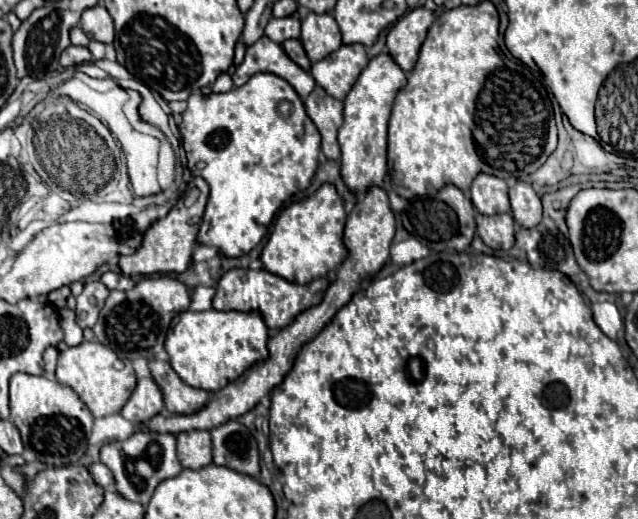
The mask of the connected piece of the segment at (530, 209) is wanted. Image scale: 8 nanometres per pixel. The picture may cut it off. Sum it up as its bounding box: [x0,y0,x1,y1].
[509,182,541,228]

